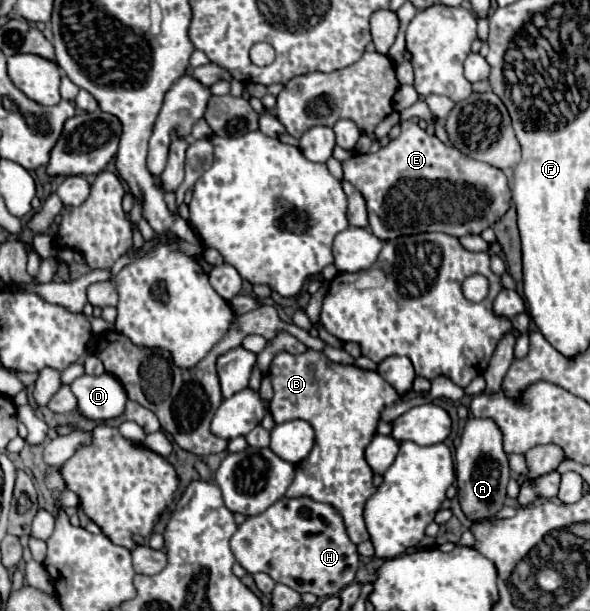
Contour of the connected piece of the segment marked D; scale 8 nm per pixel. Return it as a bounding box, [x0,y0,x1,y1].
[70,373,128,421]

